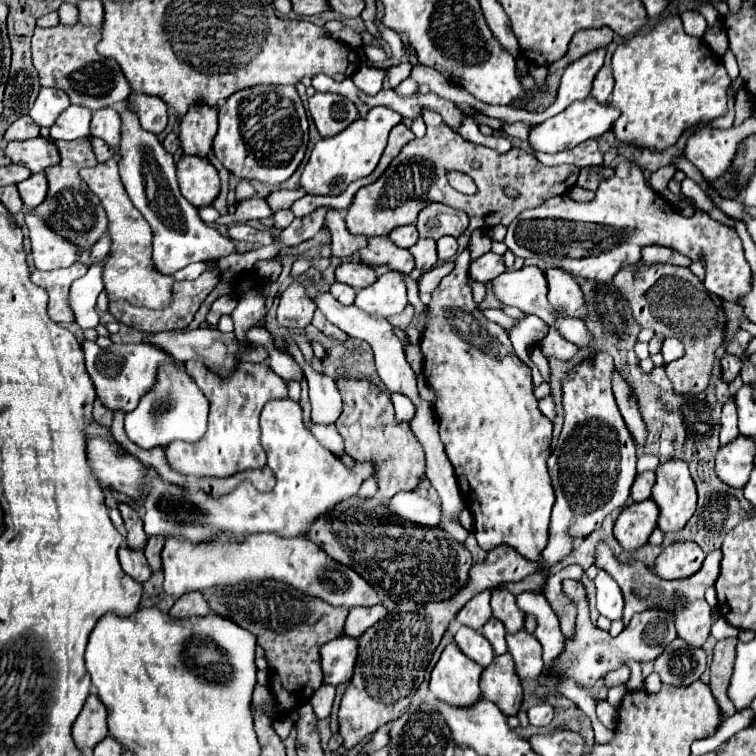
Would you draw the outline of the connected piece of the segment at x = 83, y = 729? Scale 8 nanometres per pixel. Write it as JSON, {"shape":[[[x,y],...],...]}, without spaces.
{"shape":[[[91,694],[73,726],[77,748],[95,748],[107,736],[107,710],[95,694]]]}

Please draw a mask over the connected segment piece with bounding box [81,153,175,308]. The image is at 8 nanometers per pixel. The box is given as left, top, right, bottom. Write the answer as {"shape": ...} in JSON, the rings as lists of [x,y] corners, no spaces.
{"shape":[[[115,154],[103,164],[97,164],[95,168],[83,168],[81,178],[87,182],[89,190],[101,200],[107,218],[109,218],[109,234],[113,238],[111,254],[105,264],[103,282],[109,300],[127,300],[135,306],[145,308],[165,308],[171,302],[171,286],[173,278],[163,276],[153,270],[151,262],[151,228],[147,222],[143,222],[143,216],[135,206],[131,206],[131,200],[127,198],[127,192],[123,190],[121,178],[119,178],[118,161],[119,154]]]}

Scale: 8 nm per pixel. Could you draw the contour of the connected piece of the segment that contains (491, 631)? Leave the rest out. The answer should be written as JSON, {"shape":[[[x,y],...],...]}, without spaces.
{"shape":[[[491,618],[483,628],[481,628],[481,634],[491,642],[495,654],[503,654],[507,652],[507,642],[505,642],[505,626],[497,620],[497,618]]]}

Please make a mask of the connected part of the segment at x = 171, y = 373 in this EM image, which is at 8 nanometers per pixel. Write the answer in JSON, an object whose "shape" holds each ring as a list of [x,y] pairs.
{"shape":[[[173,360],[163,362],[159,364],[157,382],[153,384],[153,388],[147,394],[143,394],[139,406],[131,414],[125,414],[125,434],[141,450],[151,450],[157,446],[165,448],[175,440],[195,442],[207,430],[207,412],[209,402],[195,384],[195,380],[187,374],[185,364]]]}

